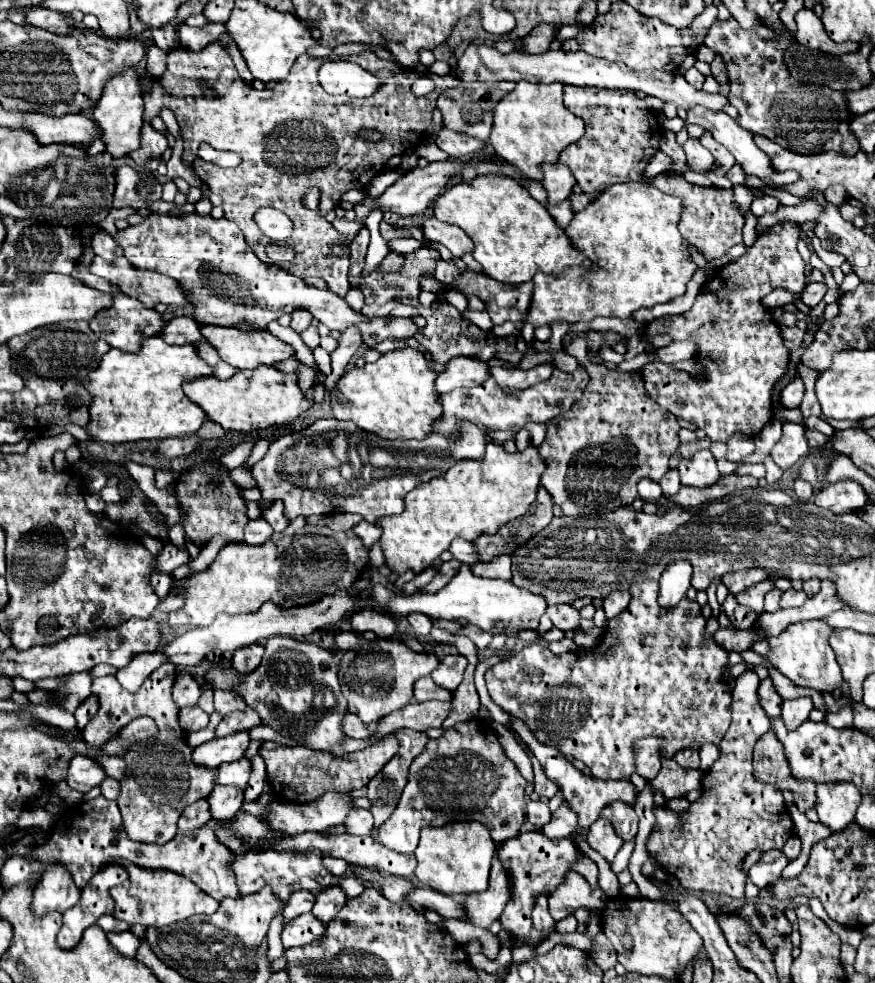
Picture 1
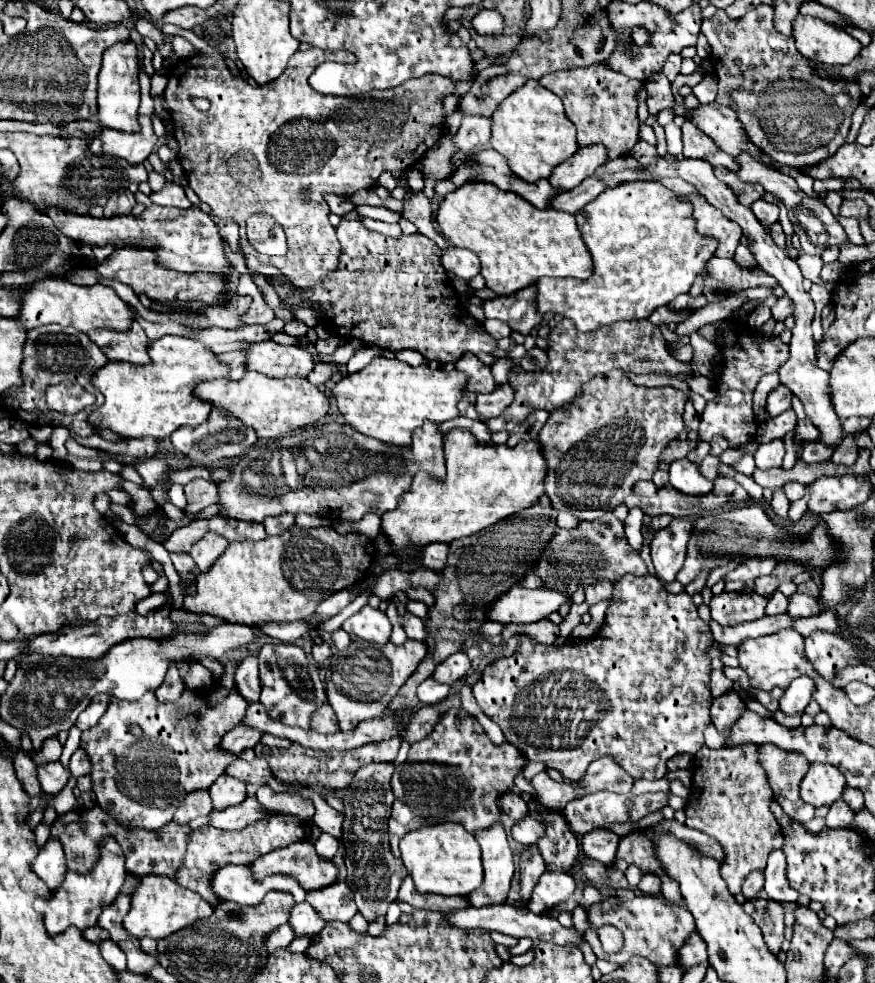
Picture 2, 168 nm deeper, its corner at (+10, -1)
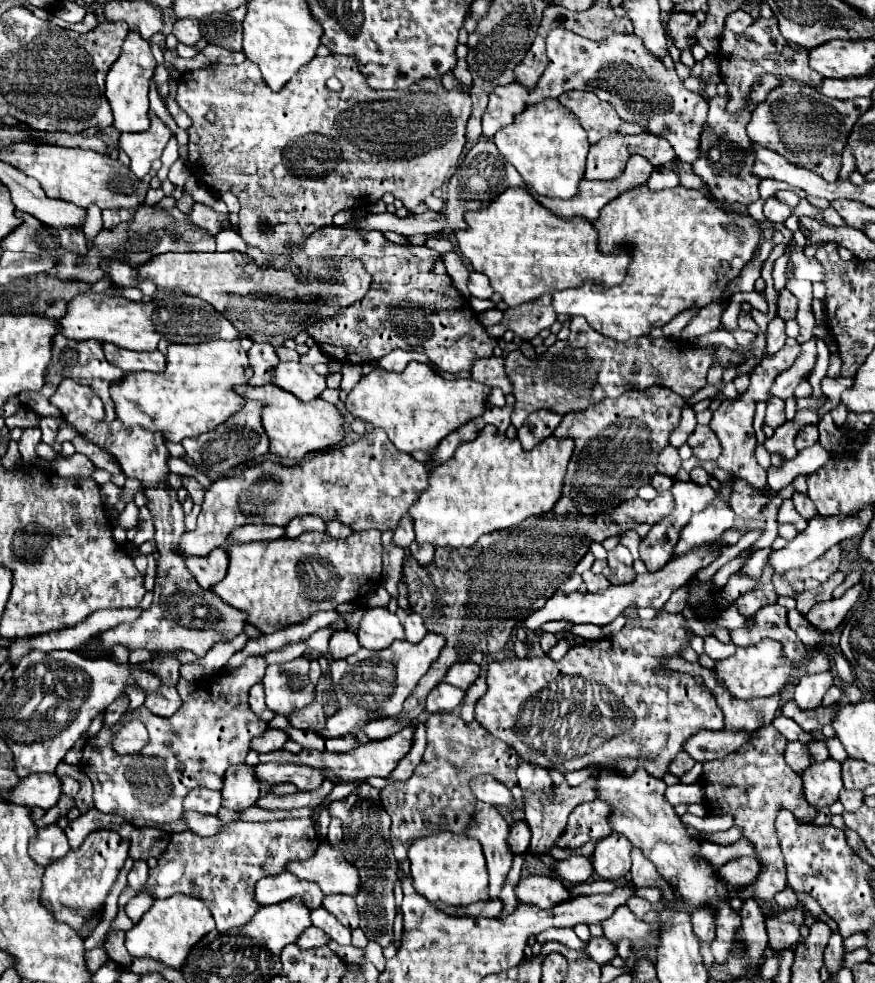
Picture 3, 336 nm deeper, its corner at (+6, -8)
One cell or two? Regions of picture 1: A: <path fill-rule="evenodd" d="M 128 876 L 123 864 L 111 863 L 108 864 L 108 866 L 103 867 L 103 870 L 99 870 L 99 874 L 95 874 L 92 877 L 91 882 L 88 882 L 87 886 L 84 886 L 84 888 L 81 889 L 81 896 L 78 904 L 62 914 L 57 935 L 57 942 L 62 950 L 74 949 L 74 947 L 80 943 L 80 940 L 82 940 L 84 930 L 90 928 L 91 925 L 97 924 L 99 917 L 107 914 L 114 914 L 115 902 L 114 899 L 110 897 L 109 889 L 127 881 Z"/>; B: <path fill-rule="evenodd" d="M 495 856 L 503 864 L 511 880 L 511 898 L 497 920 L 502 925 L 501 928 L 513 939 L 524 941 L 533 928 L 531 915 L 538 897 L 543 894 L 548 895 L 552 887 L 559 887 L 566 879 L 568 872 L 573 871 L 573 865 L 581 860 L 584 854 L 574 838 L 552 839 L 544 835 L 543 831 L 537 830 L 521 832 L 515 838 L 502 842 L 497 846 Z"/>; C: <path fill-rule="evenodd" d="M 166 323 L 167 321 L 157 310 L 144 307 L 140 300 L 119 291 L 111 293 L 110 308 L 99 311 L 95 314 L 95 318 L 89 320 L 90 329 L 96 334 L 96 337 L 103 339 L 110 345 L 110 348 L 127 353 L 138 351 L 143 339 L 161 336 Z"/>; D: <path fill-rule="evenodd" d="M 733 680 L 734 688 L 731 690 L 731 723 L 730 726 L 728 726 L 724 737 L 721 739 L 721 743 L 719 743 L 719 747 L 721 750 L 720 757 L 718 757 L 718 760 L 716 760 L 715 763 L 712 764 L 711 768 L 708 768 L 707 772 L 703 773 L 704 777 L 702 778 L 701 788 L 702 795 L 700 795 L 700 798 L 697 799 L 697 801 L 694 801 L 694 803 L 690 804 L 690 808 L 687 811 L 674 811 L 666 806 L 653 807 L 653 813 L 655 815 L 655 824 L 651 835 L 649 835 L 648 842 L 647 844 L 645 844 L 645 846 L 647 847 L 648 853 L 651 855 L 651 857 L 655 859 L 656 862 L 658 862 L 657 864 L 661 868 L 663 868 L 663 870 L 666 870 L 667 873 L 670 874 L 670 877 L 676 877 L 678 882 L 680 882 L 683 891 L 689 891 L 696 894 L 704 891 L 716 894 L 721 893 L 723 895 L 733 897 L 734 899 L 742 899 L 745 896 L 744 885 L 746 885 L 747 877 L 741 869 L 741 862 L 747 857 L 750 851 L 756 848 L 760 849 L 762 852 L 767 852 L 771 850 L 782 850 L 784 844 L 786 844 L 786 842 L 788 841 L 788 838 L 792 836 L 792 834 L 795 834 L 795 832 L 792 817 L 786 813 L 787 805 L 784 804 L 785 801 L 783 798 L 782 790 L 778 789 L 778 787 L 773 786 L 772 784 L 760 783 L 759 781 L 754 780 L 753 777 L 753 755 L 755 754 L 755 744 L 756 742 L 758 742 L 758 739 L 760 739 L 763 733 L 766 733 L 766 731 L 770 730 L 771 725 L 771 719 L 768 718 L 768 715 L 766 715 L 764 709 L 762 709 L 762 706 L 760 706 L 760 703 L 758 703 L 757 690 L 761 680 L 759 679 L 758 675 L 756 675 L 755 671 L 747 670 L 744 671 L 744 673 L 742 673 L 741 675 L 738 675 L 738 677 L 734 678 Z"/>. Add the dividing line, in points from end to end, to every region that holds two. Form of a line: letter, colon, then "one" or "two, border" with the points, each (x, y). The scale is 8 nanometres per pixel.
A: one
B: one
C: one
D: one

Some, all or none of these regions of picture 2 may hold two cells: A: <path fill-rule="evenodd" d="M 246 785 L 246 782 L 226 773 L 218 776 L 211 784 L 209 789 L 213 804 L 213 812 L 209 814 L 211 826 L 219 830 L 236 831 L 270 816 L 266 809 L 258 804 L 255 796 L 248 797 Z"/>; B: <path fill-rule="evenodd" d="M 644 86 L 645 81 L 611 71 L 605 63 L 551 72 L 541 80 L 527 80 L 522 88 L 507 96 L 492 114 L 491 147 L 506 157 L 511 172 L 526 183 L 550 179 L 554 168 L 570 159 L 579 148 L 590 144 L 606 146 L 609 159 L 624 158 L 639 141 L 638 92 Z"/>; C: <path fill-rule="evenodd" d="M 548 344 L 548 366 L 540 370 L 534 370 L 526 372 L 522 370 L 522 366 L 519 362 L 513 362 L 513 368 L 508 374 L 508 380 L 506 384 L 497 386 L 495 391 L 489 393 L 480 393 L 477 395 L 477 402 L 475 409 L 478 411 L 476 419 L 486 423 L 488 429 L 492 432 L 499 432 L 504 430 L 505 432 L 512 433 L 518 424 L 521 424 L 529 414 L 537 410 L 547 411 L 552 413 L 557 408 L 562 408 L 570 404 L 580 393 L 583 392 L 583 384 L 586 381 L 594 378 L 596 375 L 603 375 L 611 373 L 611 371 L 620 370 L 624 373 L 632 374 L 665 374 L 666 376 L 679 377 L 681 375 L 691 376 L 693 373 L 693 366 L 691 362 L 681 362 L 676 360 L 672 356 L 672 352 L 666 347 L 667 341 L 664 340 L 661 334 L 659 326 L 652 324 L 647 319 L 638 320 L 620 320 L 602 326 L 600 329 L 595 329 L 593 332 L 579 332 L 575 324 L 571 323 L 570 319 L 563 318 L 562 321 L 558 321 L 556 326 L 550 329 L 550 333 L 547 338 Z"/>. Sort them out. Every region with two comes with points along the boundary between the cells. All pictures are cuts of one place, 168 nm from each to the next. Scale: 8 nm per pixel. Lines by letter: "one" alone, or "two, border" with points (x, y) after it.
A: two, border (247, 797), (240, 803), (213, 811)
B: two, border (539, 80), (542, 85), (553, 91), (560, 98), (566, 116), (575, 127), (579, 147)
C: two, border (507, 382), (514, 390), (513, 399), (502, 413), (485, 422)

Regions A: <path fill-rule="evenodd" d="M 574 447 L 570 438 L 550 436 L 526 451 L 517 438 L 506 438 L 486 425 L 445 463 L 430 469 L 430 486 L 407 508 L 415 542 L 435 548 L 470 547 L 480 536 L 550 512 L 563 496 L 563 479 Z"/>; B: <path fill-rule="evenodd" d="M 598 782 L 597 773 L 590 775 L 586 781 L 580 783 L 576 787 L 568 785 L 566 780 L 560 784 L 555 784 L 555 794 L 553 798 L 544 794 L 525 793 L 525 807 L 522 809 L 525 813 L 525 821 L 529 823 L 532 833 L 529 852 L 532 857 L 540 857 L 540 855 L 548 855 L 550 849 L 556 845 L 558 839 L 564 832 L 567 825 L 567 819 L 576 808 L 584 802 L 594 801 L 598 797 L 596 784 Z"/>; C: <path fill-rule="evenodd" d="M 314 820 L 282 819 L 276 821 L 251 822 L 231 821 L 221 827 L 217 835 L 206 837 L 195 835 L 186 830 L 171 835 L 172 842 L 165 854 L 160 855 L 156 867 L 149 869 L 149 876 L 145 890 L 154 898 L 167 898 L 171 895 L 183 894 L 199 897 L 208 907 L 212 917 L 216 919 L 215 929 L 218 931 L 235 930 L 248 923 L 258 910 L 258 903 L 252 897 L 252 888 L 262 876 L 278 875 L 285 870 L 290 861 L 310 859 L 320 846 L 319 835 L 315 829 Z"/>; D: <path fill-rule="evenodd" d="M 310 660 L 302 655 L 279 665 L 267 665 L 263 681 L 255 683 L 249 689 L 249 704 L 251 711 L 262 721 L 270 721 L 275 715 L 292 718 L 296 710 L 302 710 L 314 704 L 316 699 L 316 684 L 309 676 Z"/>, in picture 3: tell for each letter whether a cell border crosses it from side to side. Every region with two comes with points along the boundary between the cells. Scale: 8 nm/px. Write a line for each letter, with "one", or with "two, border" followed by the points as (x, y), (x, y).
A: one
B: one
C: one
D: two, border (262, 682), (265, 704), (275, 714)

